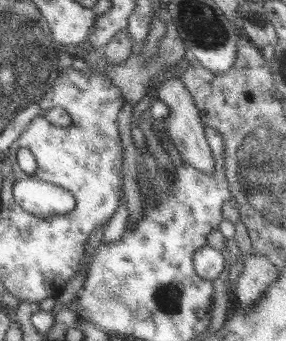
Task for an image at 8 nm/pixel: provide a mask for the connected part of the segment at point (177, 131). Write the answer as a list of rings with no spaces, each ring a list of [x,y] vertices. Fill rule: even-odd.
[[[179,78],[164,81],[157,90],[157,98],[168,105],[169,116],[167,134],[185,162],[194,165],[200,172],[209,173],[214,168],[214,157],[206,142],[205,126],[200,121],[199,110],[192,95],[186,90]]]

